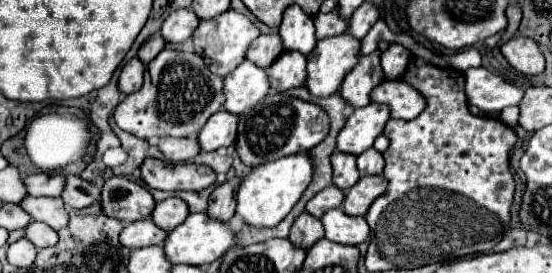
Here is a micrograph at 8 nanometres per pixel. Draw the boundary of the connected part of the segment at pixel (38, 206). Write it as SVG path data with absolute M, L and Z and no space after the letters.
M25 196L19 204L33 220L45 222L53 230L61 230L67 226L69 216L65 210L65 204L61 198L35 198L35 196Z

